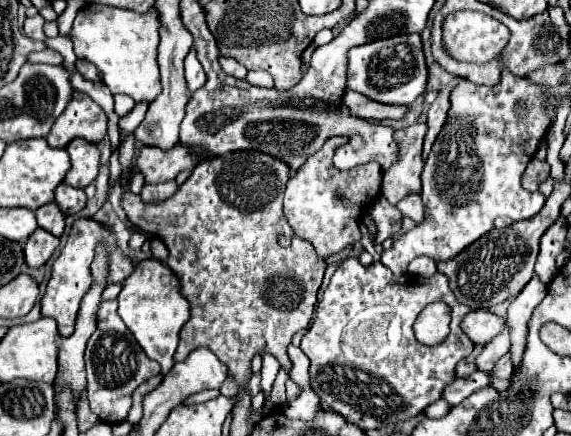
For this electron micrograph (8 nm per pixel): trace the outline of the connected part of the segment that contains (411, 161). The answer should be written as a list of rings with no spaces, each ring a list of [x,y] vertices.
[[[413,124],[409,128],[395,132],[395,142],[399,142],[399,156],[389,170],[383,172],[381,192],[391,204],[397,204],[409,194],[421,192],[421,148],[427,132],[427,124]]]

